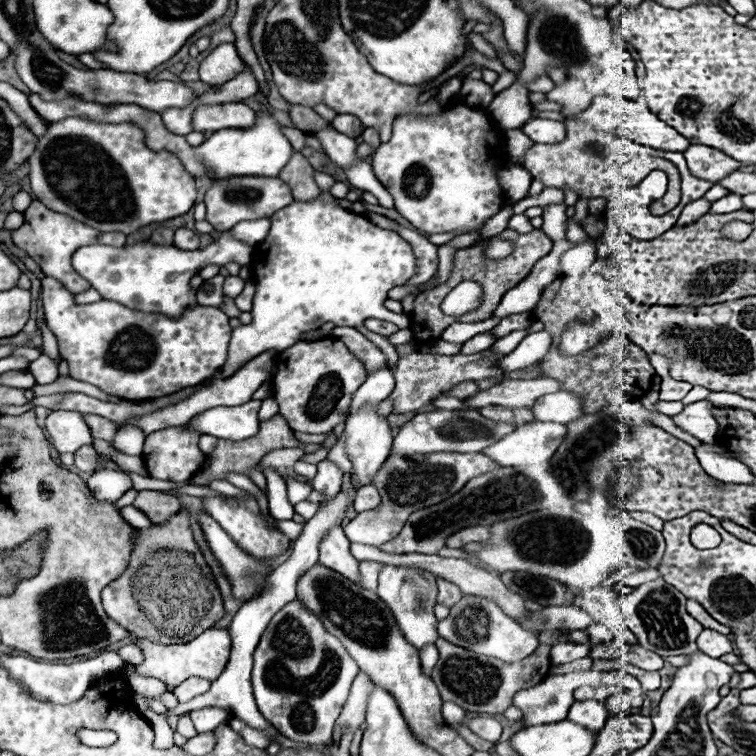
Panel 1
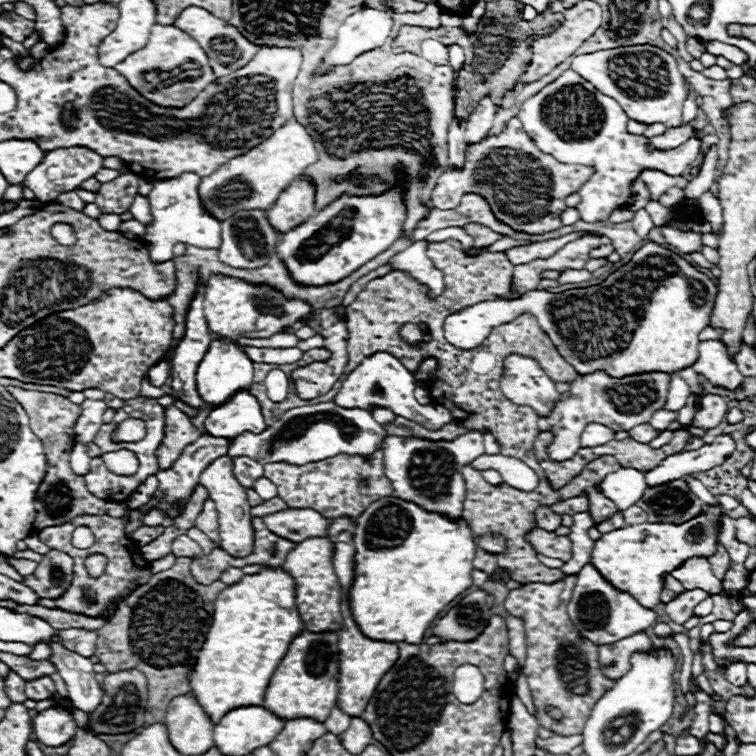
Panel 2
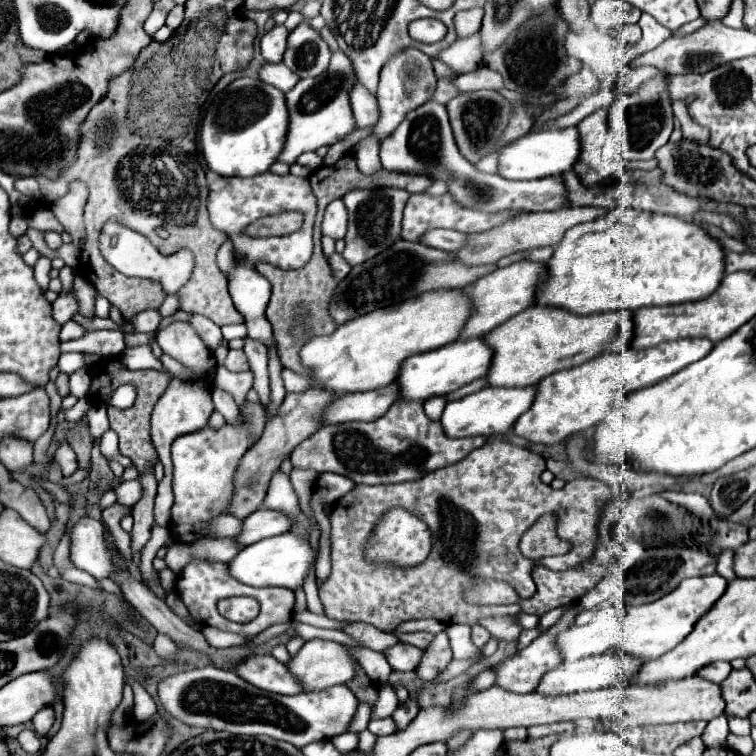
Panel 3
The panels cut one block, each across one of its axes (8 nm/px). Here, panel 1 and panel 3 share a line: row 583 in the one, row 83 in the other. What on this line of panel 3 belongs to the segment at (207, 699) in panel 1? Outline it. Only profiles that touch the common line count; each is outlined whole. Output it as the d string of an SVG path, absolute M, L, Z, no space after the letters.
M264 64L264 68L260 70L260 78L266 84L276 86L282 92L288 92L290 88L296 86L296 82L300 80L296 74L290 72L290 68L286 64Z

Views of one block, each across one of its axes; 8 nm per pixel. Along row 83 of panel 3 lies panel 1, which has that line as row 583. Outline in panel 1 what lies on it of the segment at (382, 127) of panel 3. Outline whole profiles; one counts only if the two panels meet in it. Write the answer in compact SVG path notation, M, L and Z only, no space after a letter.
M384 564L380 570L380 586L376 590L380 598L388 604L392 614L398 620L398 626L406 640L414 644L418 650L438 638L436 632L436 618L434 618L434 606L436 606L436 576L432 572L420 570L420 568L404 568L404 566L392 566Z

